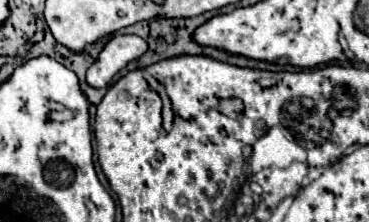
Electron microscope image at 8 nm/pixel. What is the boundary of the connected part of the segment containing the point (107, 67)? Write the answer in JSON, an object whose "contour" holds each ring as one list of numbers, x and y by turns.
{"contour":[[115,35,101,51,99,59,87,71,87,83,95,89,107,87,113,75,129,61,139,59,147,51,147,41,137,35]]}

